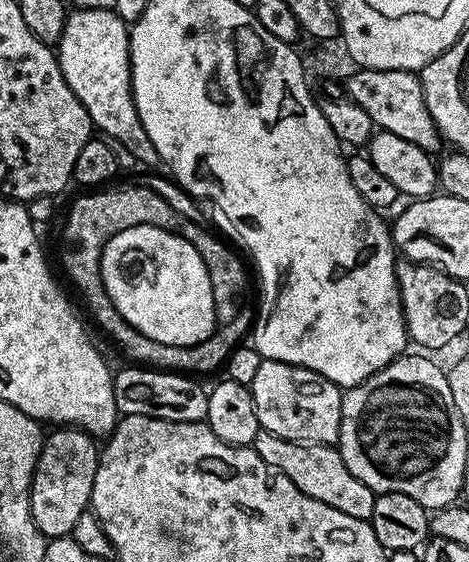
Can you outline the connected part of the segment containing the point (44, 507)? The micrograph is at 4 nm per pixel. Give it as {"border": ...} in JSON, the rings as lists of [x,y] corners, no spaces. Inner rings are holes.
{"border":[[[85,429],[51,430],[54,431],[45,435],[30,489],[30,511],[34,523],[47,539],[67,537],[73,531],[76,520],[87,513],[100,457],[99,443],[94,443],[95,439]]]}

